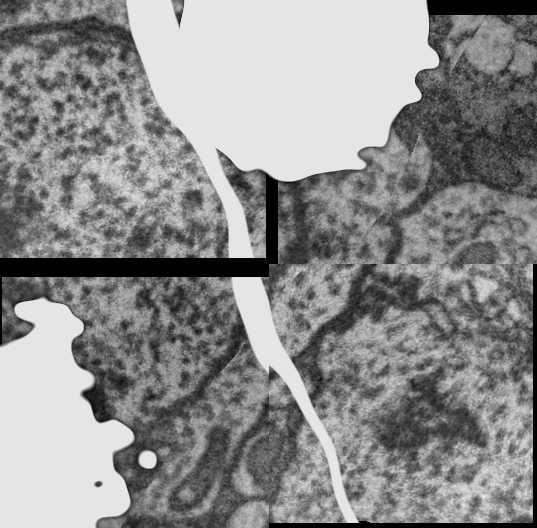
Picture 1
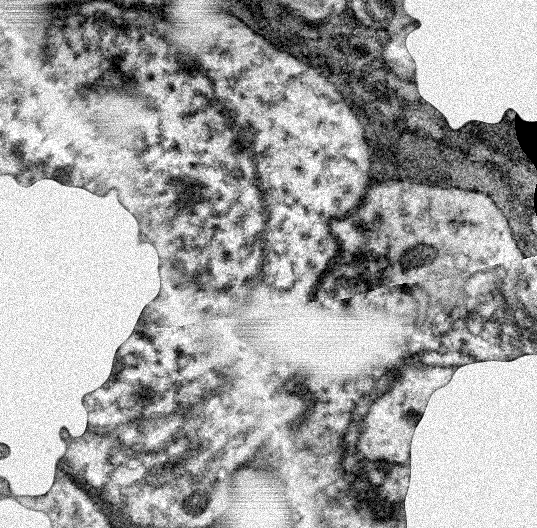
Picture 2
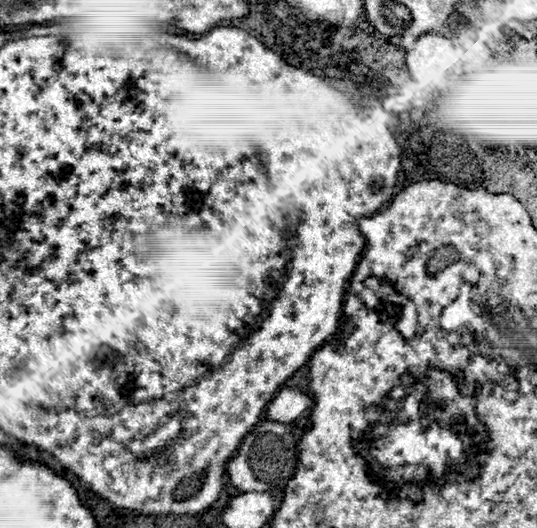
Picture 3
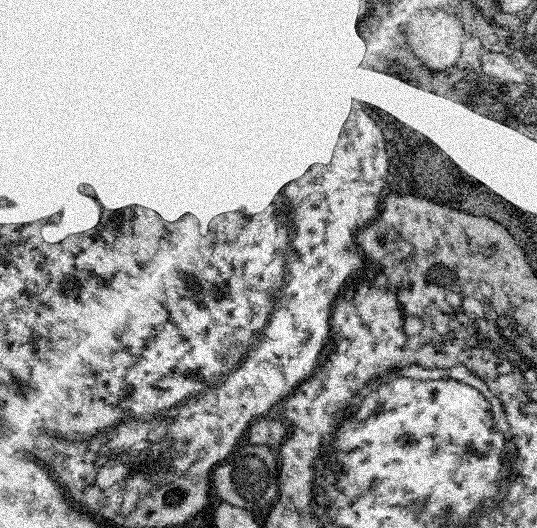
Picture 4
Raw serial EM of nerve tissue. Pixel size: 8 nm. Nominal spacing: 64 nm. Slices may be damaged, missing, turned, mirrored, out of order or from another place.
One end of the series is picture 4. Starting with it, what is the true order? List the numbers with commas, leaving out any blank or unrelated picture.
4, 2, 3, 1

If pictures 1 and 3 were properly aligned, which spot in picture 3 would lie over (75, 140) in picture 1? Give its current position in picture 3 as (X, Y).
(91, 135)

